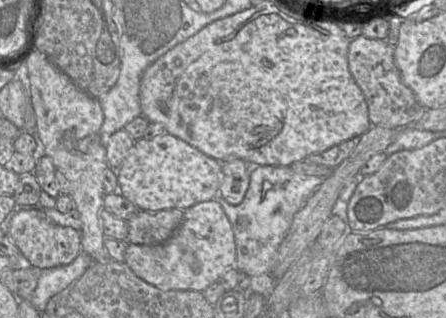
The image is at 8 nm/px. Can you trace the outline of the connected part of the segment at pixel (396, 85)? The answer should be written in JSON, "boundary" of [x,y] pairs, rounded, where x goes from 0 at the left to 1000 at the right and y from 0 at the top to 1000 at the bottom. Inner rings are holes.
{"boundary":[[[807,110],[787,126],[780,204],[785,230],[818,305],[834,393],[901,406],[937,381],[957,349],[904,258],[886,198],[883,145],[865,123],[830,123]]]}

